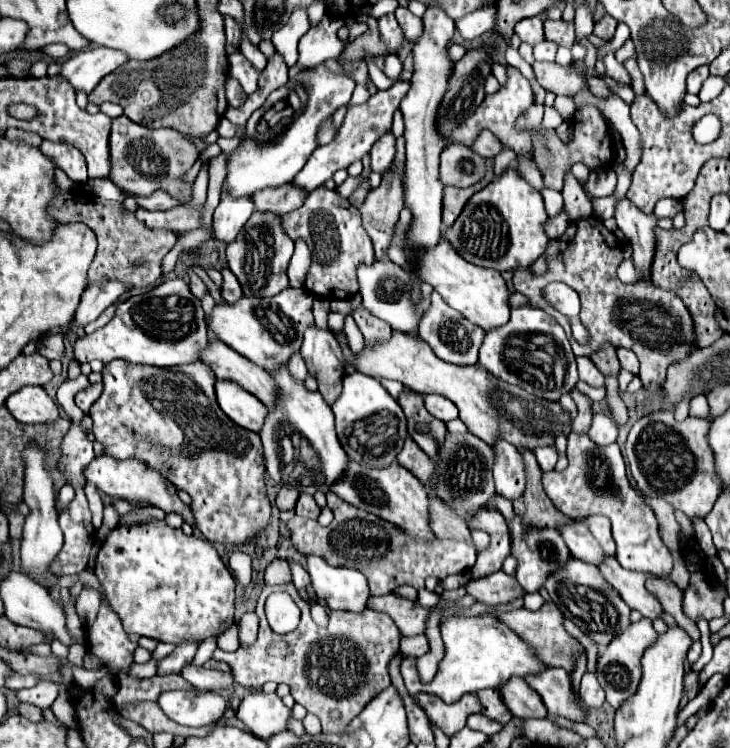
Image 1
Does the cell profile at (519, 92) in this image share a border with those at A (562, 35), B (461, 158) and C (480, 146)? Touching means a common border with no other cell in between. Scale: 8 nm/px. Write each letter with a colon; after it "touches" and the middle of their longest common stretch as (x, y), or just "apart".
A: apart
B: touches (460, 143)
C: touches (492, 134)

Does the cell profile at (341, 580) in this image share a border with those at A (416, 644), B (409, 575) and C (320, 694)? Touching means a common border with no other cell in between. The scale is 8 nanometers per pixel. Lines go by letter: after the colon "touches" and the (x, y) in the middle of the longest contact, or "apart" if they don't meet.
A: apart
B: touches (346, 568)
C: touches (348, 611)

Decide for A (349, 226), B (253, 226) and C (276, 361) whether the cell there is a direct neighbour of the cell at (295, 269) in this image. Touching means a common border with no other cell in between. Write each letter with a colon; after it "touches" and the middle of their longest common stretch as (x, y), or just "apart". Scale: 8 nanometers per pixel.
A: touches (310, 261)
B: touches (288, 263)
C: touches (296, 287)

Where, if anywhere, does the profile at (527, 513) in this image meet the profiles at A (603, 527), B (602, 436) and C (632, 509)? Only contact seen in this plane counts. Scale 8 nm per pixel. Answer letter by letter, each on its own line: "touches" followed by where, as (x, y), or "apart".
A: apart
B: apart
C: touches (551, 500)

